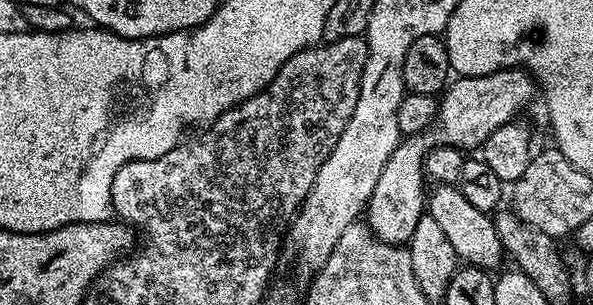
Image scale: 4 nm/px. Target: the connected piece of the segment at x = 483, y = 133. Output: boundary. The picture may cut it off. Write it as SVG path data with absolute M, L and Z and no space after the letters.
M517 67L514 69L499 69L490 75L477 77L456 77L445 88L438 101L436 119L422 133L413 133L401 140L400 146L393 151L390 159L386 159L386 167L382 167L382 175L378 175L378 183L374 183L374 191L366 206L366 224L378 239L391 245L404 245L414 235L414 227L418 227L418 219L426 213L426 178L424 176L424 160L430 150L437 145L452 145L461 151L476 151L483 146L489 135L502 125L513 120L516 109L528 105L532 101L532 92L537 92L538 86L531 73Z

